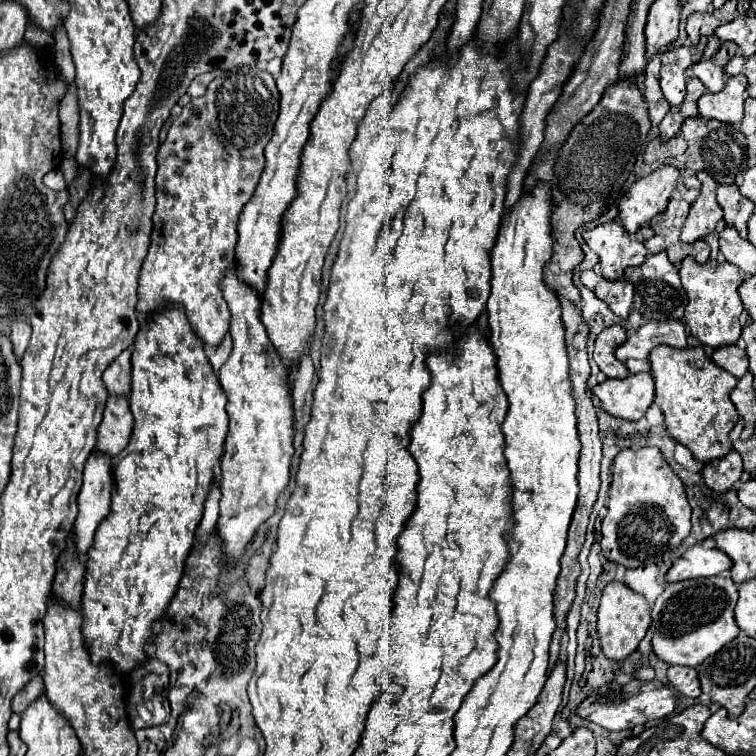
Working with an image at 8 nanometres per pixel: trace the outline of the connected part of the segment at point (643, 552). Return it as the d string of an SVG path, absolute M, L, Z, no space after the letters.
M641 447L641 449L623 449L613 461L613 481L609 489L609 507L607 517L601 523L601 549L603 555L625 567L643 567L649 559L657 559L667 555L669 549L681 545L681 541L691 533L691 507L685 495L683 481L673 473L669 463L663 459L657 447Z

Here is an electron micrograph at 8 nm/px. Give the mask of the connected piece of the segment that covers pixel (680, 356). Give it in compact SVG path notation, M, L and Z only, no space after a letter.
M657 345L651 351L649 361L651 375L655 379L655 403L665 415L665 427L671 437L677 443L685 445L701 463L725 457L731 451L729 431L739 419L737 409L729 399L729 393L737 385L737 379L743 377L749 369L747 353L737 345L725 345L715 349L711 359L707 357L703 347L675 349L667 345Z

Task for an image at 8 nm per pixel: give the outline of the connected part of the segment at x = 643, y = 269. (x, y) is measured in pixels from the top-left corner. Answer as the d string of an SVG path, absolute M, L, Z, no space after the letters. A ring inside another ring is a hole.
M657 253L657 255L647 255L645 263L641 267L631 267L625 273L625 279L633 283L635 287L635 301L633 307L645 317L645 319L655 319L655 321L665 321L665 319L675 319L683 321L683 311L687 305L687 295L683 291L679 273L675 265L667 259L667 253Z

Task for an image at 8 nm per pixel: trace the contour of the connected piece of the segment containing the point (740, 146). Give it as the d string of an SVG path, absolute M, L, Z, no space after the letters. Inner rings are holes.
M687 119L681 127L681 135L687 139L687 169L685 169L685 185L697 189L697 171L707 171L719 185L733 183L735 175L747 169L747 143L741 131L737 131L733 125L719 123L715 119Z

